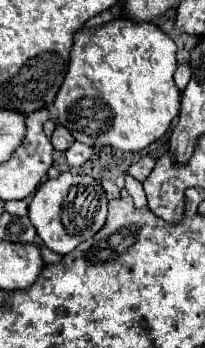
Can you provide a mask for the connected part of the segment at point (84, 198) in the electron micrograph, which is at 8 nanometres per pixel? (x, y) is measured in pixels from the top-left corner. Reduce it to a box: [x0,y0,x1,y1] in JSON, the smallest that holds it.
[28,173,108,255]

